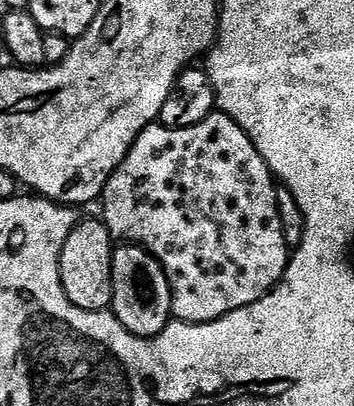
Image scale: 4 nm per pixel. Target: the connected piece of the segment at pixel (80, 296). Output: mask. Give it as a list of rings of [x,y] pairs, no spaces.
[[[81,218],[60,254],[60,276],[66,297],[78,309],[107,311],[112,306],[112,253],[114,240],[108,227],[99,218]]]

